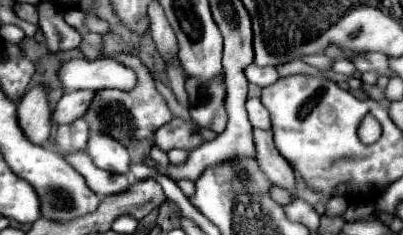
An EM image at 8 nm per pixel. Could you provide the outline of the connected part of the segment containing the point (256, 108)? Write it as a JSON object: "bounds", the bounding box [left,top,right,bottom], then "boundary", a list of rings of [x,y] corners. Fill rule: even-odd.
{"bounds":[247,99,271,129],"boundary":[[[249,99],[247,101],[247,113],[249,113],[249,121],[253,127],[259,129],[269,129],[271,121],[269,121],[269,111],[261,105],[259,99]]]}

